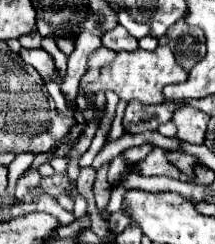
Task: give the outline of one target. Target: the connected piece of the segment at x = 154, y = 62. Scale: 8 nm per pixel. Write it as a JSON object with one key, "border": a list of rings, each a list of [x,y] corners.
{"border":[[[159,45],[155,51],[145,51],[145,49],[119,51],[109,65],[101,67],[98,87],[95,86],[94,90],[86,93],[85,96],[91,99],[98,91],[111,89],[125,101],[139,99],[145,105],[159,105],[163,103],[163,93],[161,93],[163,87],[169,83],[181,83],[185,79],[187,79],[187,71],[175,61],[175,55],[167,45]]]}

